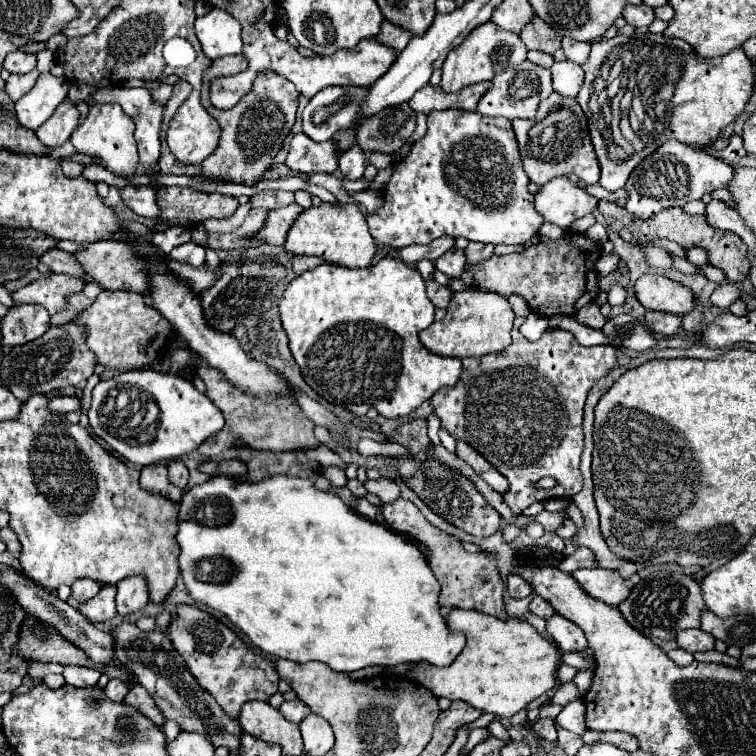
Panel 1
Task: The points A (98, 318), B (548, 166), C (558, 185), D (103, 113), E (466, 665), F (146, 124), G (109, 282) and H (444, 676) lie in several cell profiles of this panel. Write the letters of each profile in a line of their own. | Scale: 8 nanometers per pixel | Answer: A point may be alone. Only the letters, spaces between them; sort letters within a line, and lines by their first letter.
A
B
C
D
E H
F
G

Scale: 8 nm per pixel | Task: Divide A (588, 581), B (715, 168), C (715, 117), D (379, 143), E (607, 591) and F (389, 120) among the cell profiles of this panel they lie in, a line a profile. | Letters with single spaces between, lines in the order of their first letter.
A E
B
C
D F

